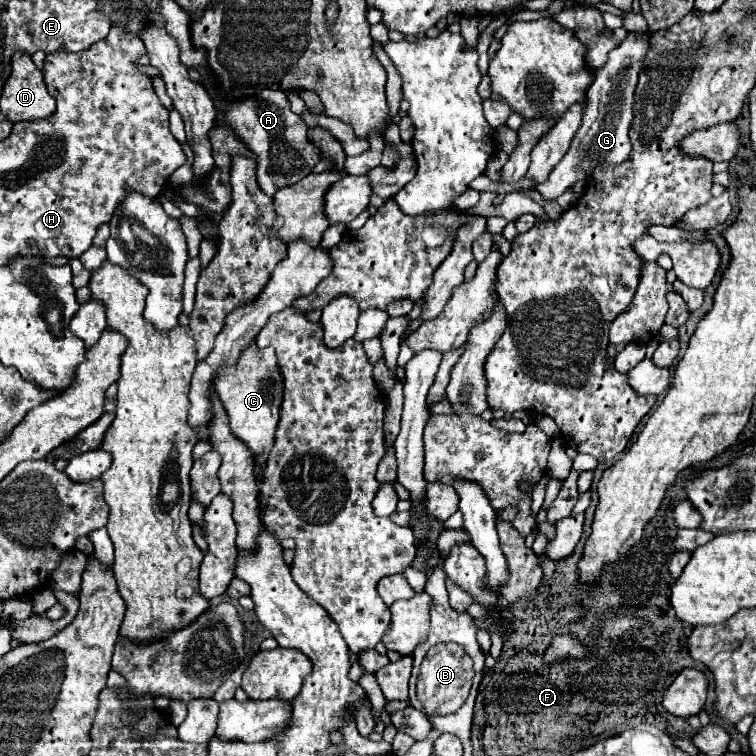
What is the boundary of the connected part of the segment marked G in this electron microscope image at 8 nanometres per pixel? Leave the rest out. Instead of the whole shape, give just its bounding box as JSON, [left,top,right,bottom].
[536,34,650,202]

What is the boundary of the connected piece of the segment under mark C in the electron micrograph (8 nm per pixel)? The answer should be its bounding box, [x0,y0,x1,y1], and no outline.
[214,342,282,464]

